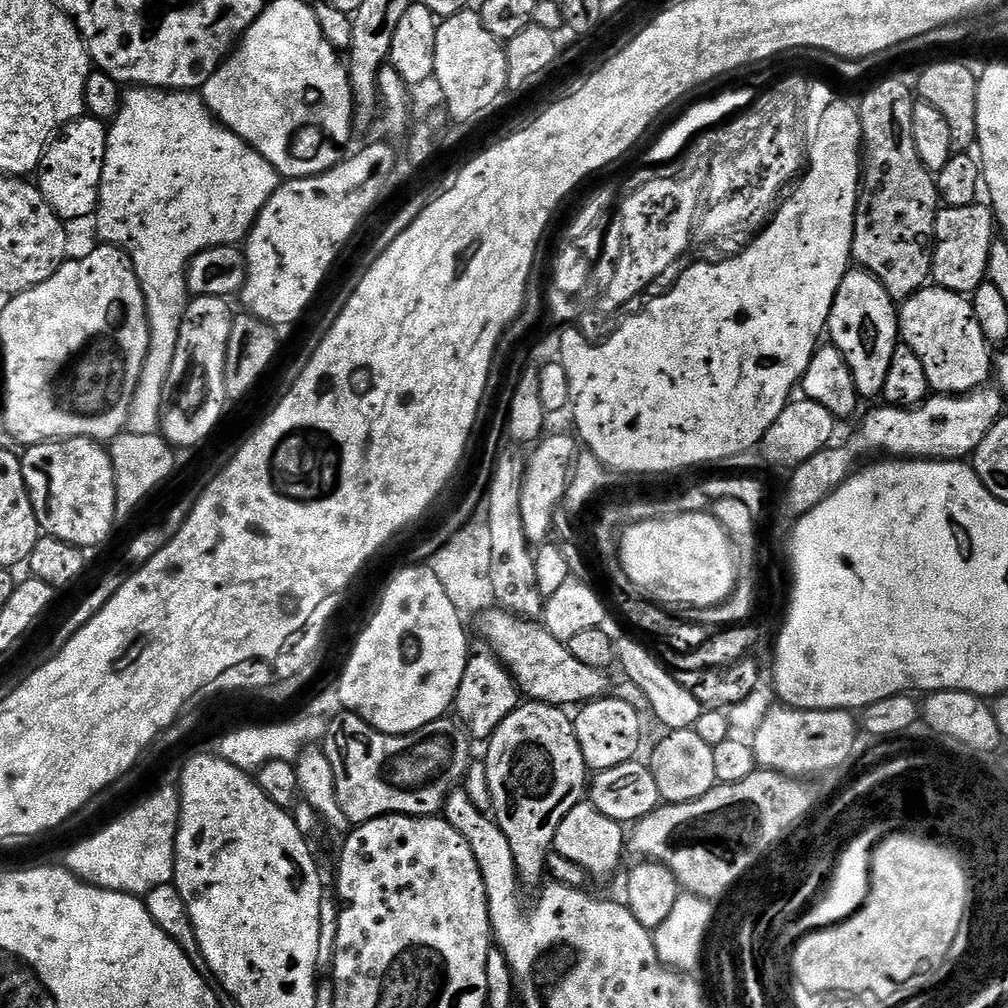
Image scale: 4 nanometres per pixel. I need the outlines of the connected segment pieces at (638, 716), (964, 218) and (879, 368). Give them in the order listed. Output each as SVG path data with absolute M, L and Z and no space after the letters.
M605 695L603 698L589 700L575 713L576 737L582 750L582 758L586 758L586 766L593 773L610 770L637 759L636 751L640 748L640 734L644 730L642 713L629 703L618 698Z
M977 202L970 206L941 207L936 214L936 230L934 233L934 247L932 250L931 283L937 288L945 288L951 292L971 294L976 287L985 283L990 262L990 246L997 237L998 225L991 207L987 203Z
M859 266L849 270L842 278L842 286L838 286L826 332L846 358L846 366L850 366L857 397L879 397L886 386L886 374L890 374L890 358L894 358L894 350L901 343L898 304L886 294L886 286Z

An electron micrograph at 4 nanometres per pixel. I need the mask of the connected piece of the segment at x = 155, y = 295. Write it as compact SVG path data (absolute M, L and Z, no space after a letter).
M139 86L129 87L123 93L120 108L116 111L116 115L112 117L108 128L108 145L106 146L106 158L102 166L102 182L100 183L100 201L96 203L94 215L97 220L99 239L103 243L113 244L114 247L120 248L132 260L134 270L138 274L138 282L142 286L148 325L150 326L150 346L146 354L146 362L142 366L142 374L138 378L138 386L134 390L134 398L128 415L127 431L134 434L157 434L160 432L160 411L164 408L170 366L174 362L174 350L178 346L180 324L184 320L184 311L188 309L188 301L190 299L188 294L189 262L202 250L210 250L214 246L226 246L227 244L239 245L254 226L262 206L266 206L266 202L270 202L274 190L279 188L281 183L282 177L276 171L276 167L270 162L266 162L266 158L262 158L262 154L258 154L256 148L249 146L245 140L238 138L238 134L234 134L225 124L220 123L206 106L203 95L197 94L195 91L173 92L171 90L142 88Z

